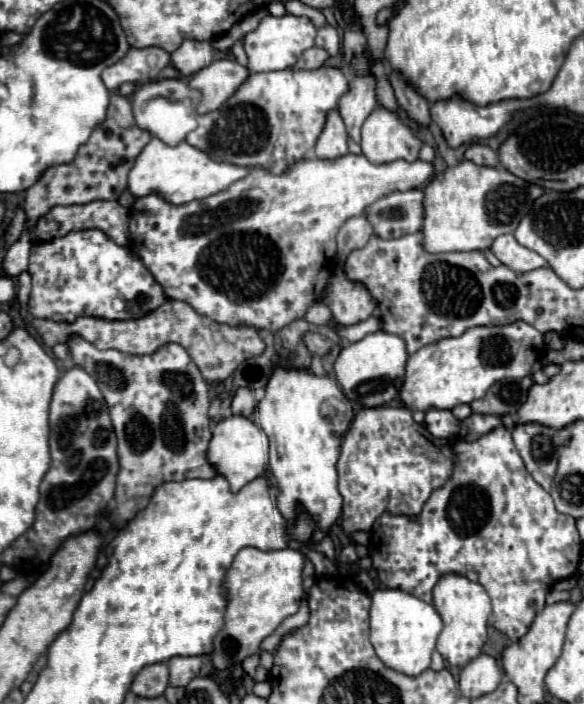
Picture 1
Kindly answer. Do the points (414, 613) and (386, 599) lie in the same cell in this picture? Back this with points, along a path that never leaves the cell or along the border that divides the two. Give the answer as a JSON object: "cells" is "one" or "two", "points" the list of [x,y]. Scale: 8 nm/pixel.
{"cells":"one","points":[[400,606]]}

